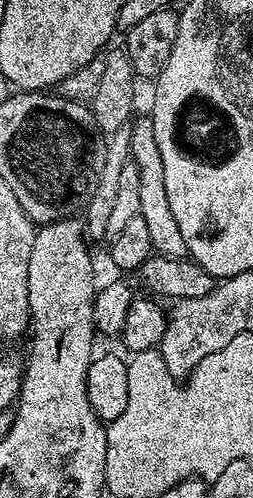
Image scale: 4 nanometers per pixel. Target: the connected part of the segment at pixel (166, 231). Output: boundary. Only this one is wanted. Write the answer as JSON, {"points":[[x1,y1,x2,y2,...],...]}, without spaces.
{"points":[[134,118,130,128,131,162,139,169,139,215,147,224,151,245,154,252,172,259,184,259,189,254,187,241,183,241,183,233,179,229,179,221,175,221,175,213,171,213,171,201,167,201,167,185,163,159,159,157,159,145,155,145,155,125,152,118]]}

